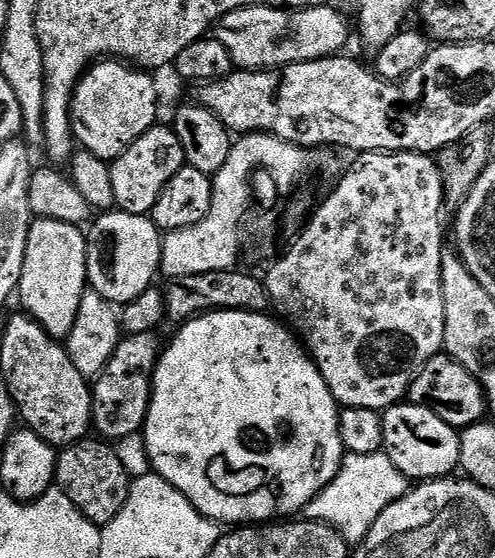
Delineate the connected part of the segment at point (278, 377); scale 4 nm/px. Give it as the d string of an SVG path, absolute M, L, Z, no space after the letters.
M209 311L207 315L187 320L177 331L180 332L173 337L172 344L161 350L156 372L152 374L152 400L142 428L151 470L181 491L205 518L219 525L264 525L269 521L299 516L304 506L314 501L314 497L334 481L346 454L340 436L341 408L312 356L306 353L299 338L279 318L259 311Z

